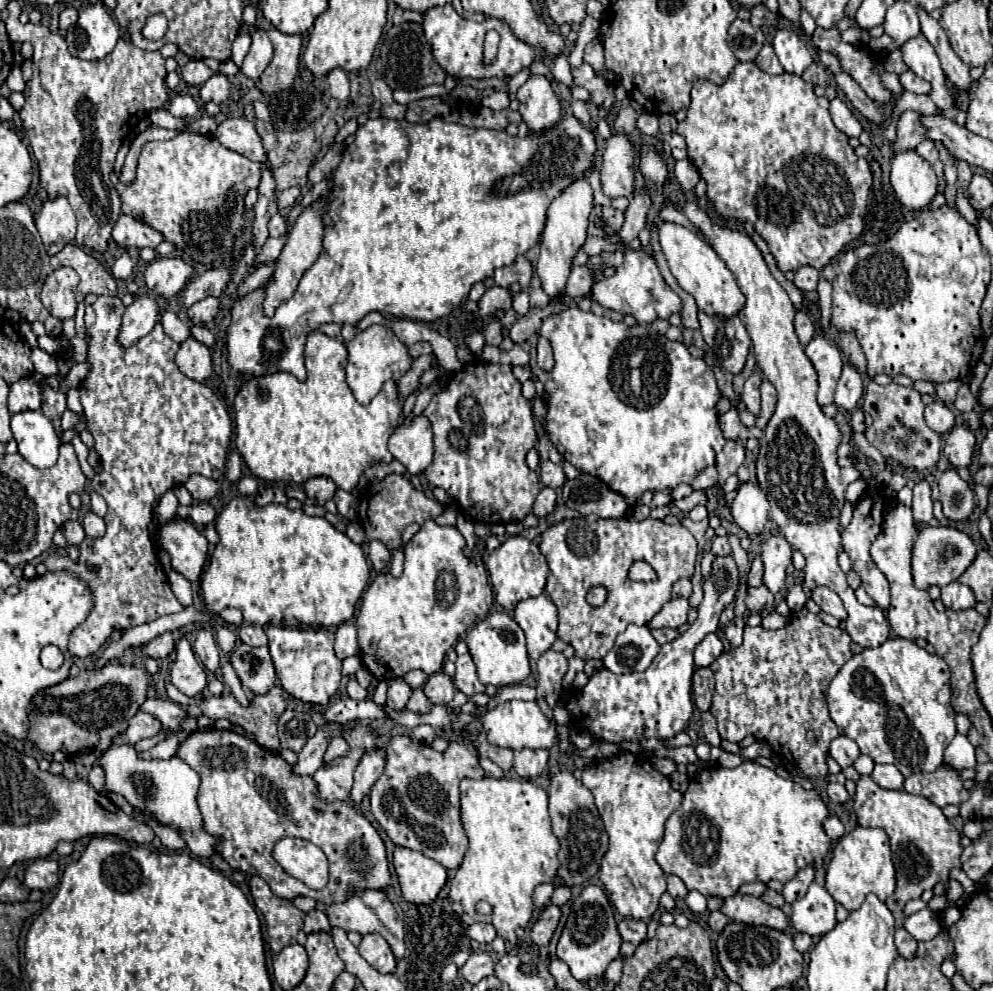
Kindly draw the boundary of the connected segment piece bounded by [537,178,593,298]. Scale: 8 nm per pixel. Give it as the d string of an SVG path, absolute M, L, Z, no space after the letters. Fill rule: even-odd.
M579 178L579 180L573 180L573 184L569 184L567 188L563 188L563 192L551 202L547 210L547 224L541 238L537 274L549 298L559 298L565 290L565 284L571 272L571 260L587 238L587 218L591 208L593 208L591 184L587 178Z

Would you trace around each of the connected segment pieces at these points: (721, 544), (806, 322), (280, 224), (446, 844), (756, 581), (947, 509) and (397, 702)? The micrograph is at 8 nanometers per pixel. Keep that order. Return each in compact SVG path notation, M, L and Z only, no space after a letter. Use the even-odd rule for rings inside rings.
M715 536L713 542L711 542L711 552L713 552L715 556L729 556L729 554L731 554L731 546L729 546L727 536L723 536L723 538Z
M799 310L799 312L795 314L795 334L797 334L801 346L809 344L809 340L813 338L813 320L811 320L809 314L803 312L803 310Z
M281 214L271 216L269 230L271 230L271 236L281 236L281 234L285 234L285 230L287 230L287 226L285 226L285 218L283 218Z
M395 736L391 738L391 744L387 748L387 762L385 772L377 780L377 784L371 788L371 812L375 820L381 824L381 828L389 834L389 838L397 846L407 846L411 850L419 850L425 856L437 860L441 866L459 868L465 852L467 852L467 836L463 832L463 824L459 818L459 782L463 778L483 778L485 772L479 766L479 758L467 744L451 742L449 748L441 754L435 752L431 746L421 744L409 736Z
M755 556L755 558L751 558L751 570L749 570L747 584L749 586L761 586L761 580L763 580L763 562L759 556Z
M955 468L945 470L939 478L939 502L949 520L967 520L975 508L975 494L971 486L957 474Z
M395 678L389 684L391 686L389 686L389 692L387 692L387 706L395 708L395 710L403 710L411 692L413 692L413 688L401 678Z

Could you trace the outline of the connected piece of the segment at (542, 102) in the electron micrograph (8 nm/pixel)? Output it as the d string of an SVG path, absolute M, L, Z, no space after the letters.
M531 76L519 90L519 112L529 126L529 132L545 132L561 120L559 100L545 76Z

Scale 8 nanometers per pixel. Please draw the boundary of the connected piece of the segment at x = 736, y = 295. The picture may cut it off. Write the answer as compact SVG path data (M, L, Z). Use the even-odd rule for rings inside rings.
M663 222L659 226L659 242L661 242L661 252L671 268L671 274L675 276L679 286L695 298L699 310L703 310L705 314L717 314L729 318L743 308L745 296L741 294L733 272L697 232L679 226L675 222Z

